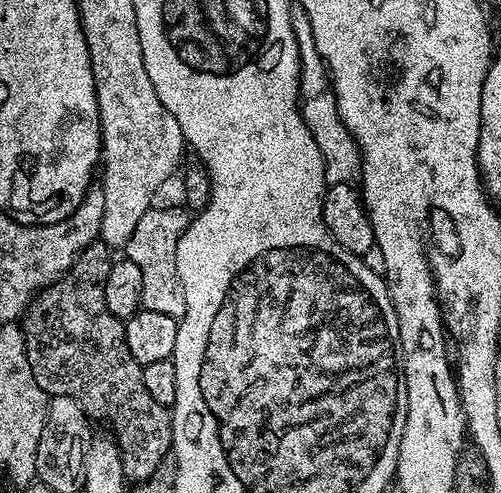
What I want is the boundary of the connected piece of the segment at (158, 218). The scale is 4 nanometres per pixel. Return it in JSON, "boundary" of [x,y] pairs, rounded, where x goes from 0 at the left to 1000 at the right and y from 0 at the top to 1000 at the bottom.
{"boundary":[[[371,418],[353,424],[313,424],[303,420],[273,448],[265,481],[257,481],[250,503],[251,523],[281,544],[283,629],[329,635],[329,643],[361,649],[369,643],[369,586],[353,554],[353,489],[373,469],[377,428]]]}

